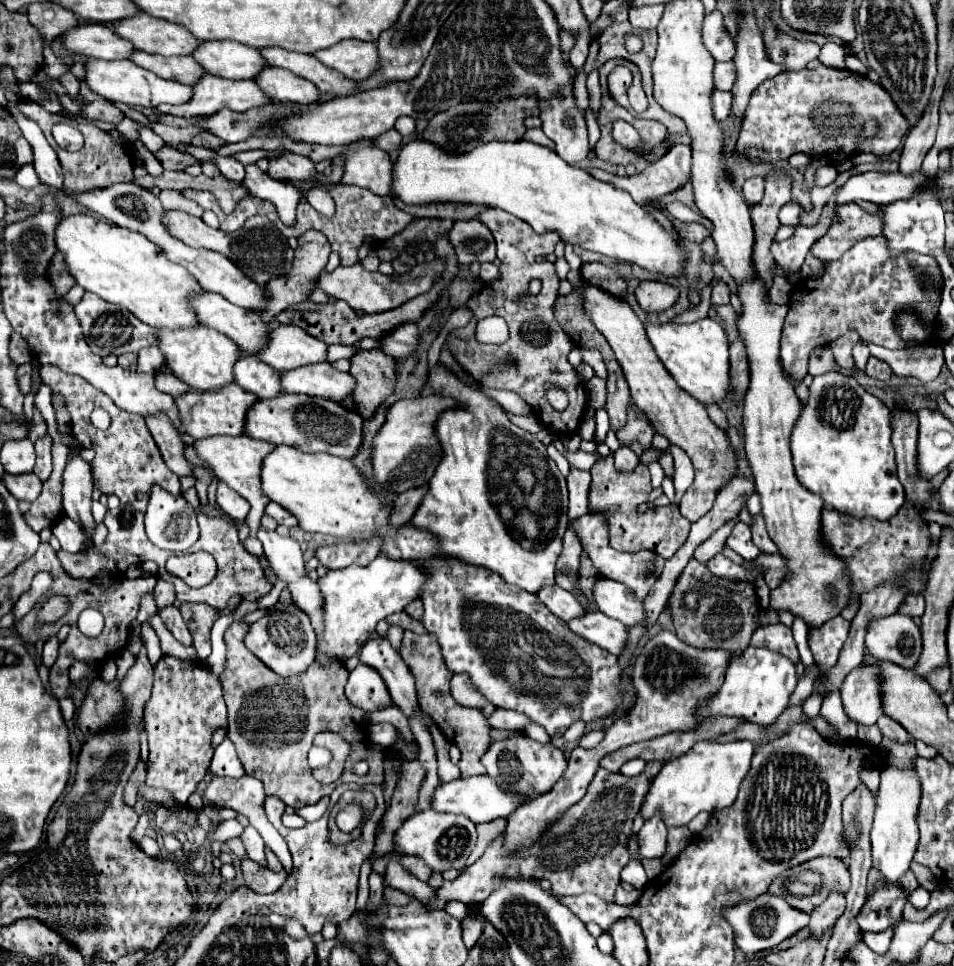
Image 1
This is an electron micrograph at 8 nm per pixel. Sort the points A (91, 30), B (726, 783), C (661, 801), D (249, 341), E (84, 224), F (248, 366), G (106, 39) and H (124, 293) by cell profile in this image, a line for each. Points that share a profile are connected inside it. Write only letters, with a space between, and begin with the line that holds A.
A G
B C
D
E H
F

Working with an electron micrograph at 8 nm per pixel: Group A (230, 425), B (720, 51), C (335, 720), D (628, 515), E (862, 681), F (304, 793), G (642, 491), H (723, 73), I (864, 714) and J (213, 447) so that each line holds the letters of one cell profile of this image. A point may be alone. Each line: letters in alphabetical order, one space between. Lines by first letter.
A
B
C F
D G
E I
H
J

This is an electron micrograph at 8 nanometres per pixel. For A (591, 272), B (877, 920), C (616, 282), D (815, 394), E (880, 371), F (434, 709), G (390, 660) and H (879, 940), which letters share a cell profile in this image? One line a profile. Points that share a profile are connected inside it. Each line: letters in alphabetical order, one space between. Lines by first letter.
A C
B
D
E
F
G
H

